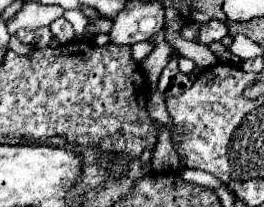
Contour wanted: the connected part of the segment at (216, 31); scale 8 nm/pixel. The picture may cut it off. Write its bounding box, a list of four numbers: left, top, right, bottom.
[199,21,227,43]

